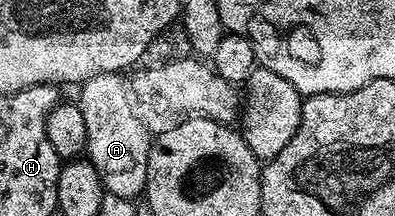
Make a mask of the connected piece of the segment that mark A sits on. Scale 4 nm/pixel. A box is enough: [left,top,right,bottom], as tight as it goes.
[77,72,152,199]

